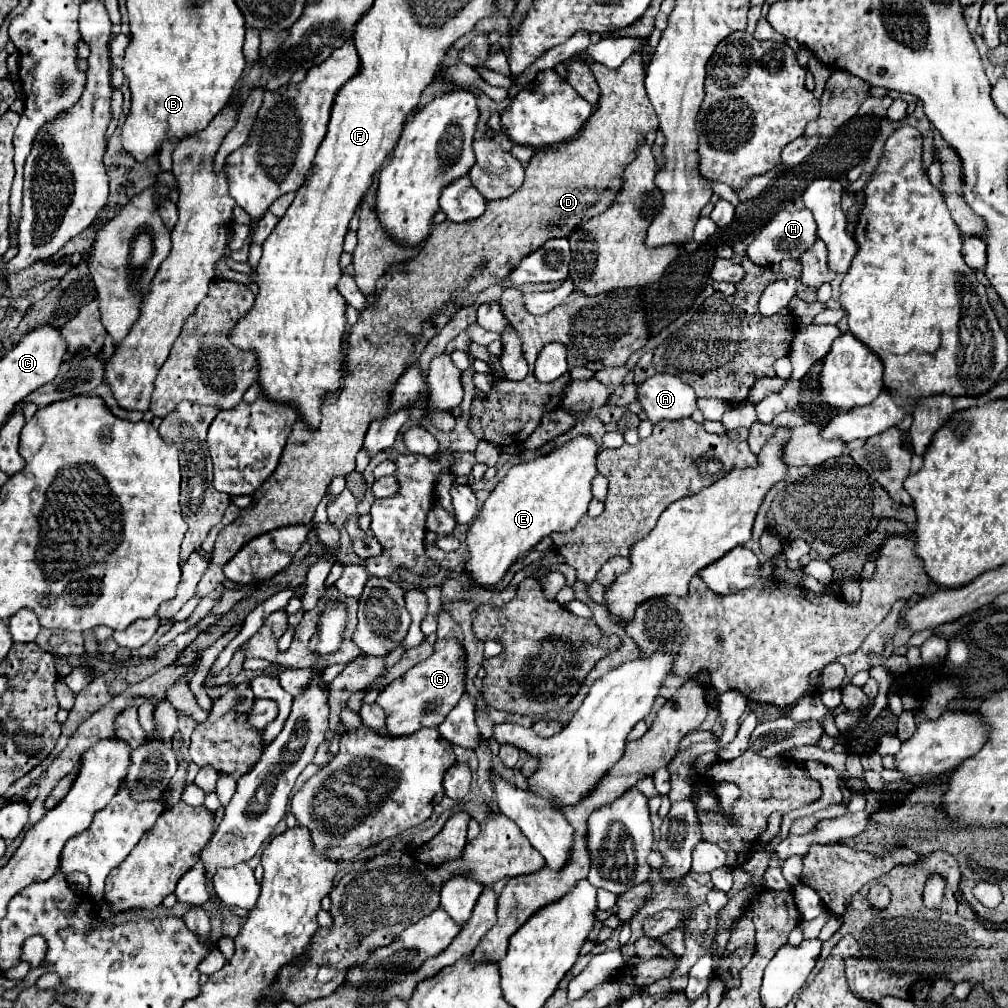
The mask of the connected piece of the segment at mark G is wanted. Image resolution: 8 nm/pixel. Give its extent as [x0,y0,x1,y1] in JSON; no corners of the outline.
[376,639,466,737]

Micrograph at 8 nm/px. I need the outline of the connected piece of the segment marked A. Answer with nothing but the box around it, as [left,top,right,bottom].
[638,373,698,423]

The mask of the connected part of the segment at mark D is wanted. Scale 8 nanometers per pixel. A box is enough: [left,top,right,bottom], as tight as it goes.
[196,51,658,597]

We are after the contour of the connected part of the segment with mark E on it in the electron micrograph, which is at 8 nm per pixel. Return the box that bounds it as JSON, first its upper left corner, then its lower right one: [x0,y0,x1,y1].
[466,435,600,587]

